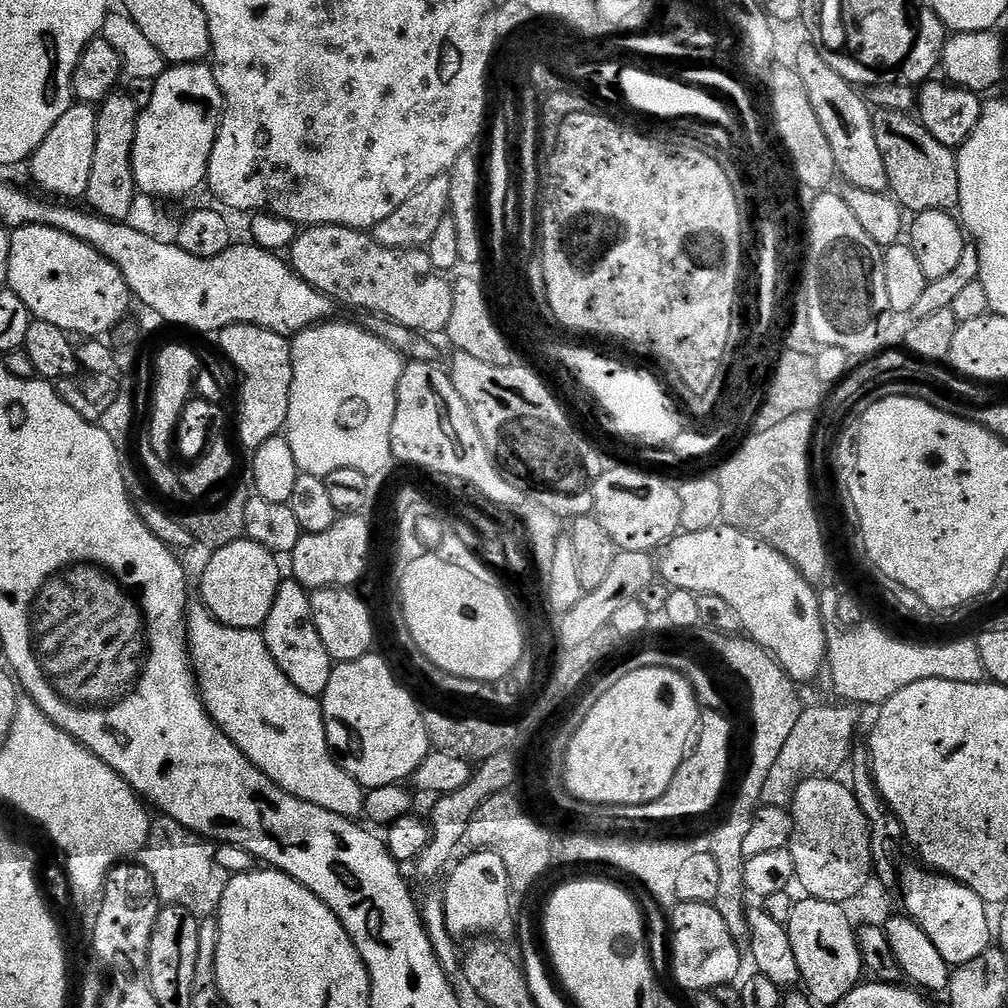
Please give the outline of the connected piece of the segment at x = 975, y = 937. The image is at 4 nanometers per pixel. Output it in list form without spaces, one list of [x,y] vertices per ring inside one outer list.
[[[905,867],[898,881],[898,892],[904,895],[903,911],[915,924],[926,930],[926,938],[934,942],[938,954],[946,958],[950,966],[974,962],[993,943],[994,935],[986,922],[986,908],[982,898],[970,890],[970,886],[959,884],[950,876],[943,875],[927,867]]]

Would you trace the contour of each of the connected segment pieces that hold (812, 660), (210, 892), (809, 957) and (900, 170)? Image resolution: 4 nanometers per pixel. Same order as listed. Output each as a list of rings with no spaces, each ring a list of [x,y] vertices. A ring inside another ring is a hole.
[[[727,526],[697,532],[681,531],[659,549],[658,576],[671,589],[681,588],[695,594],[709,592],[718,594],[718,598],[726,598],[738,614],[741,629],[751,640],[766,648],[793,680],[812,680],[825,671],[828,659],[828,635],[824,629],[826,614],[820,609],[817,589],[812,589],[815,587],[781,552],[757,536]]]
[[[167,818],[153,819],[148,833],[148,845],[142,853],[142,865],[150,872],[156,892],[165,905],[177,904],[198,918],[208,918],[219,909],[222,894],[226,890],[230,875],[216,861],[216,854],[211,843],[205,842],[195,832],[183,828],[178,822]]]
[[[803,899],[796,900],[792,917],[786,925],[790,946],[794,946],[794,958],[798,958],[800,984],[817,1005],[835,1006],[857,988],[865,975],[862,954],[856,941],[856,928],[851,918],[844,913],[845,905]]]
[[[885,108],[873,111],[872,125],[874,138],[878,138],[878,150],[882,150],[882,162],[886,162],[888,192],[892,199],[899,202],[908,214],[926,210],[952,212],[960,203],[956,152],[942,146],[942,142],[927,132],[919,119],[906,112]]]

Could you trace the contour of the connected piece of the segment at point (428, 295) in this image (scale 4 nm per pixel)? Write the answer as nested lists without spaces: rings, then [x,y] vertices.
[[[337,224],[305,227],[292,243],[290,263],[306,283],[333,302],[341,300],[352,308],[377,312],[377,317],[415,332],[443,333],[454,310],[449,277],[437,272],[427,251],[387,248],[358,228],[343,228]]]

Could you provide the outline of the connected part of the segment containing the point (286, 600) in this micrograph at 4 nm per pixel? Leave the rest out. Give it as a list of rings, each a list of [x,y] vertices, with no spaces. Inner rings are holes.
[[[294,578],[281,579],[274,606],[270,606],[270,614],[262,625],[264,641],[282,674],[302,690],[307,696],[323,697],[326,686],[330,682],[330,674],[334,667],[332,655],[322,646],[322,638],[318,638],[318,630],[312,621],[309,589],[303,588]]]

